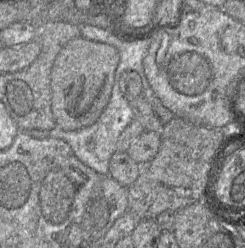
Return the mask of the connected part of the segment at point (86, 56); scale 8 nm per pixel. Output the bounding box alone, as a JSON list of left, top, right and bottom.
[51,36,119,130]

